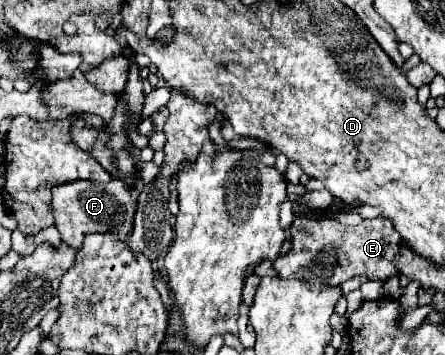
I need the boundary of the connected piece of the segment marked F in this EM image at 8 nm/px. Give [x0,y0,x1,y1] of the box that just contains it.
[51,178,135,248]

